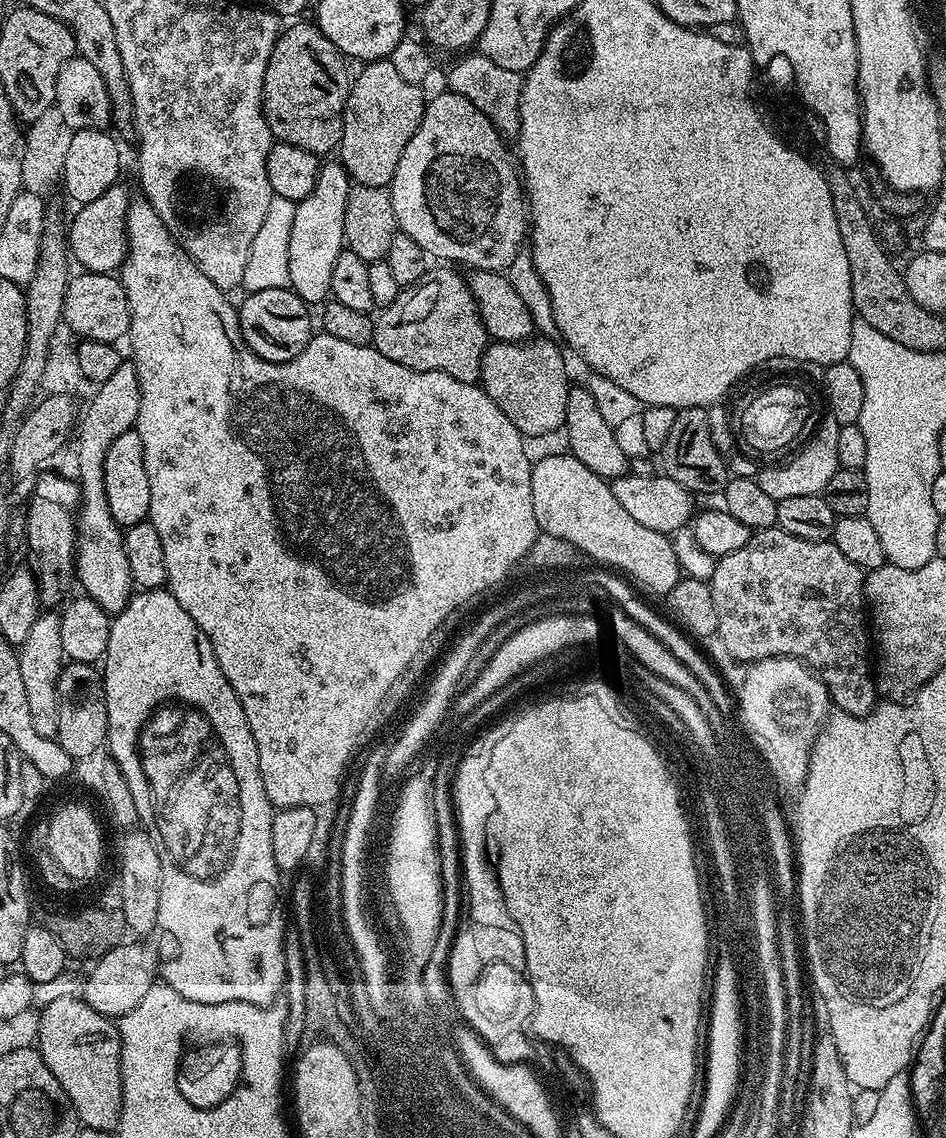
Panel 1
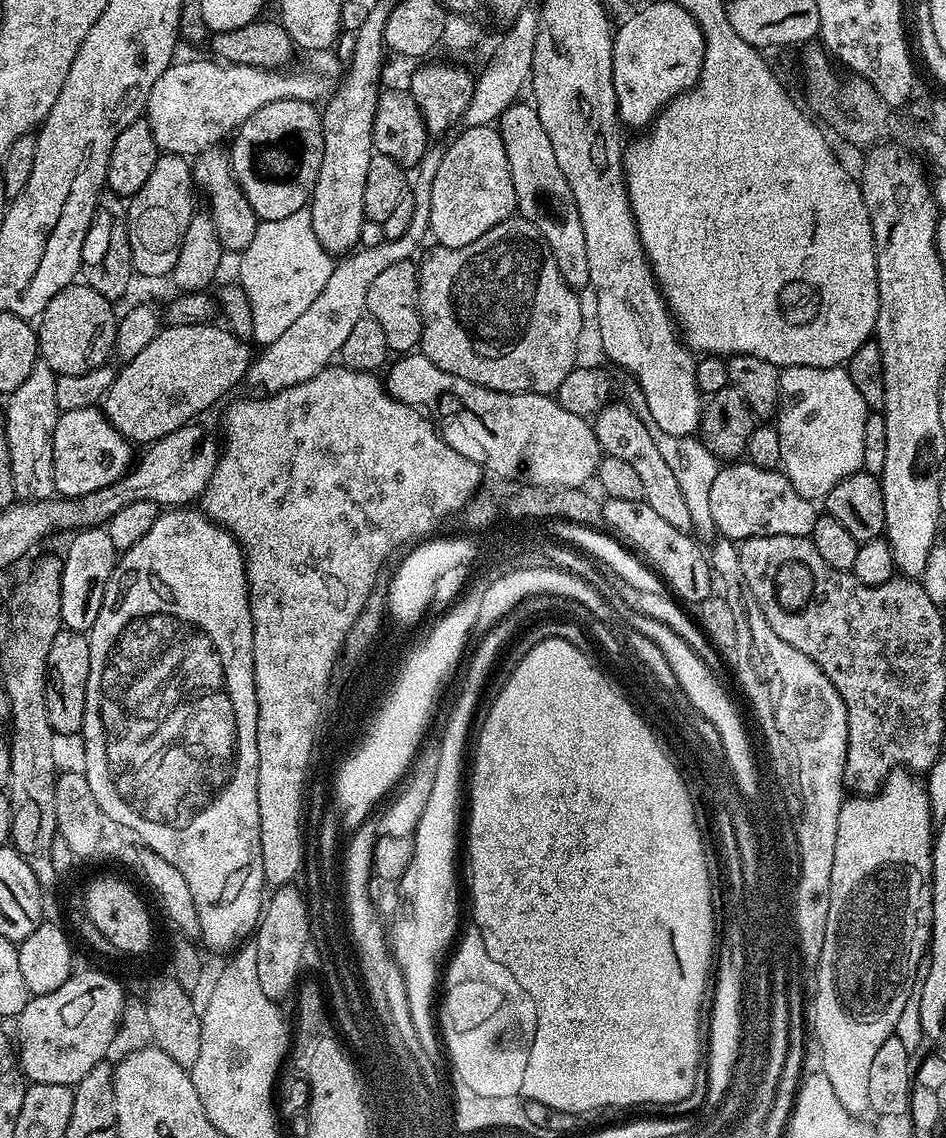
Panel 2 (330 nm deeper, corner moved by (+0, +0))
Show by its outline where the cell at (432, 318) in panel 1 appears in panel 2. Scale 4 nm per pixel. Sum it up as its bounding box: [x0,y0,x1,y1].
[418,214,584,396]

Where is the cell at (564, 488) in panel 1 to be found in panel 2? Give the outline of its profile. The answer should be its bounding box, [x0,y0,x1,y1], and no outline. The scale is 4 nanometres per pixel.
[603,498,714,606]

